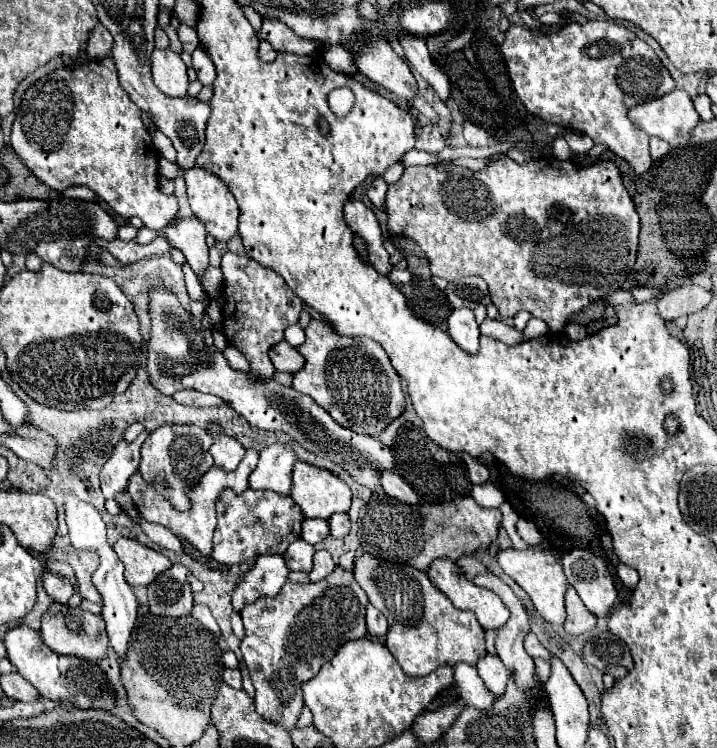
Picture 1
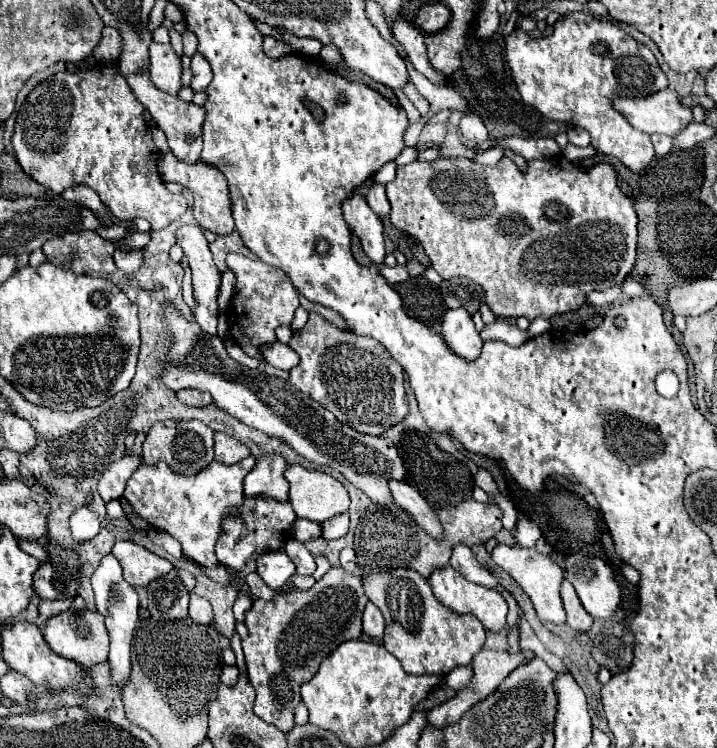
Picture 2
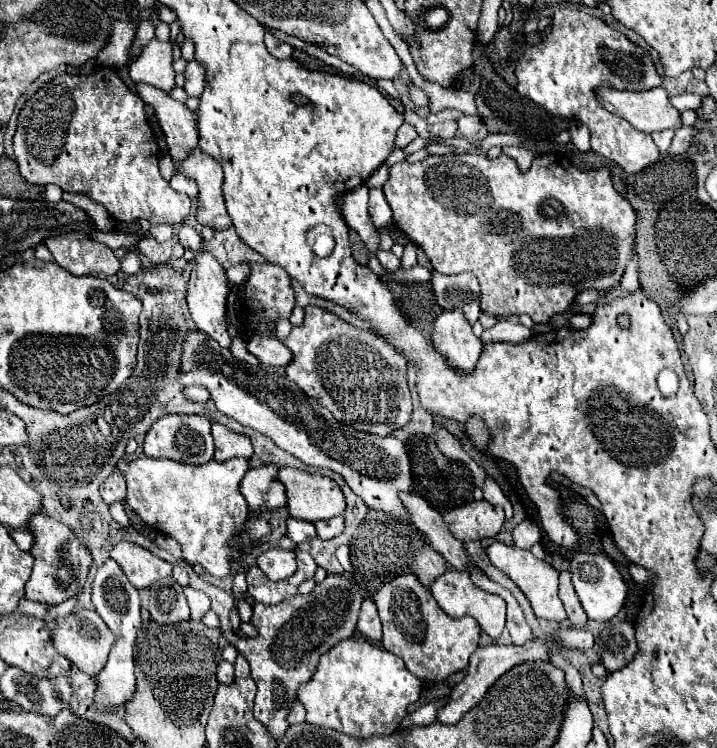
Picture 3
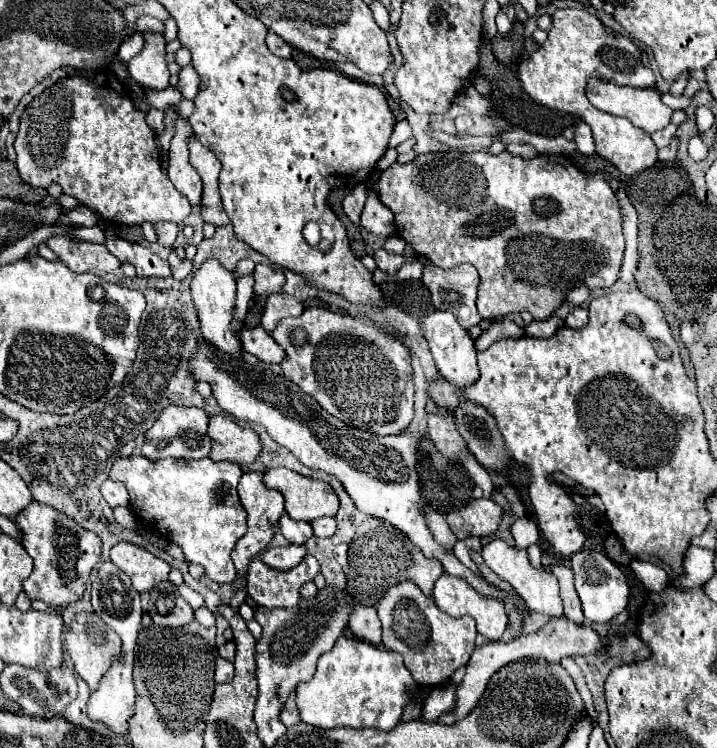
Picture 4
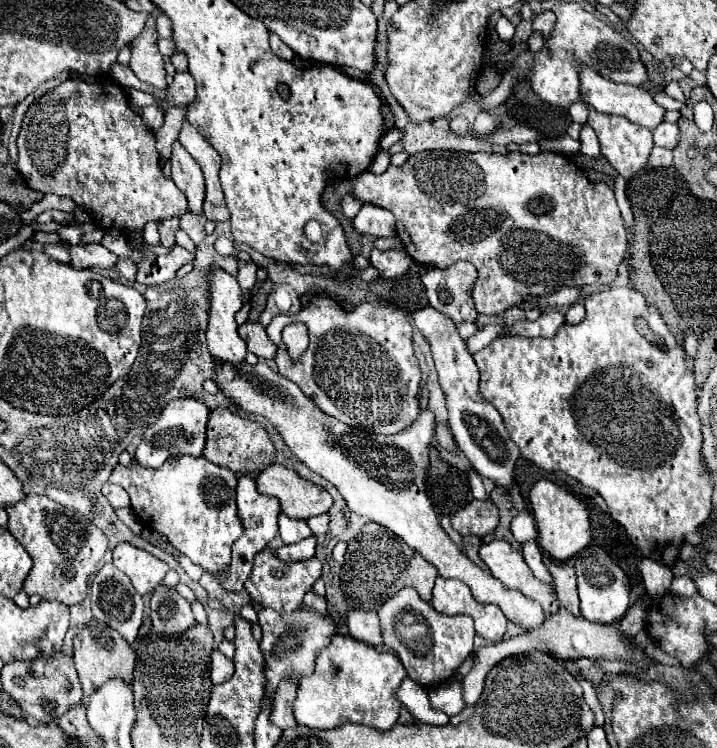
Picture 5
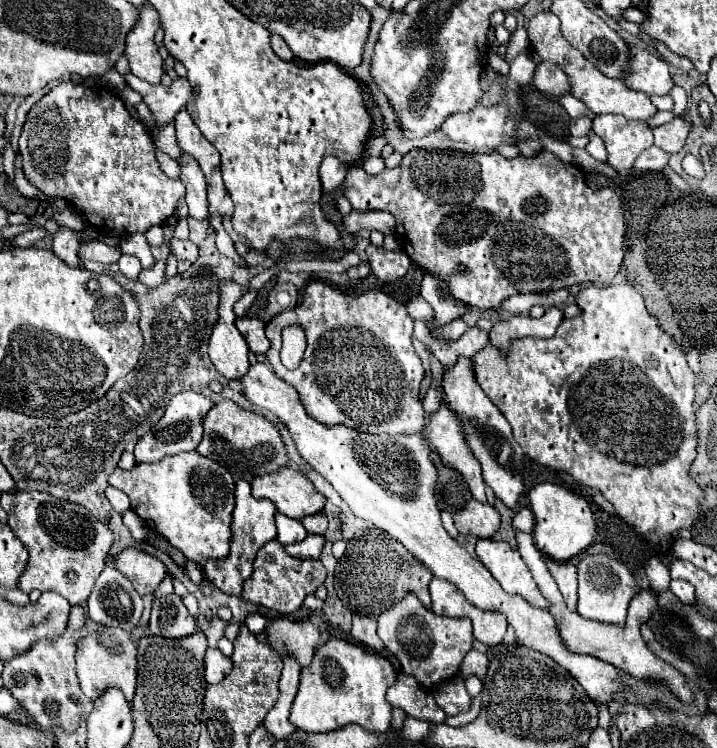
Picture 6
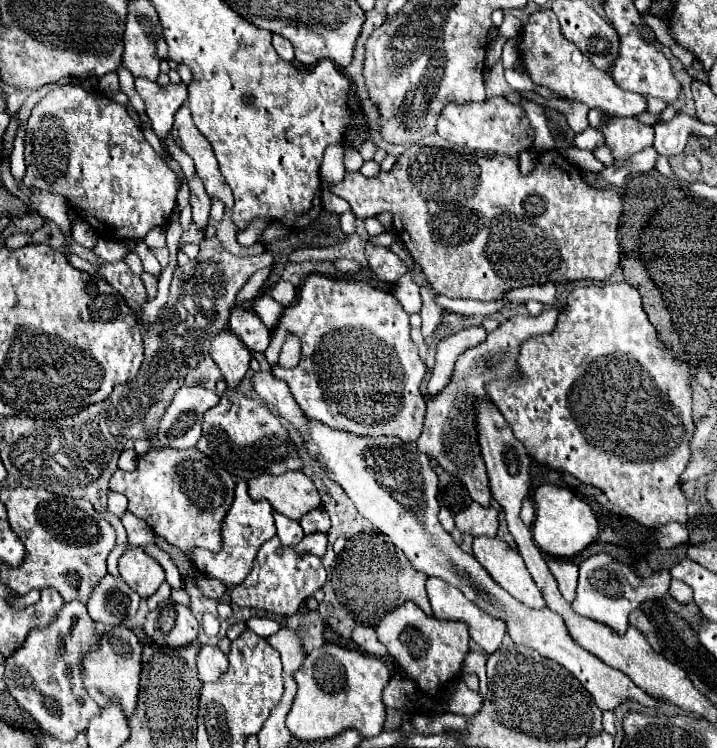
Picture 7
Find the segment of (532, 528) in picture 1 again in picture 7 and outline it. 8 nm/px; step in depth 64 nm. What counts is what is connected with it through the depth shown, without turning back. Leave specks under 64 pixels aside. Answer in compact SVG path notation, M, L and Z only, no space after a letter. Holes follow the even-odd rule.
M528 496L528 498L524 500L524 504L522 504L520 518L524 520L526 526L532 526L532 522L534 522L534 514L536 514L536 510L534 510L534 500Z

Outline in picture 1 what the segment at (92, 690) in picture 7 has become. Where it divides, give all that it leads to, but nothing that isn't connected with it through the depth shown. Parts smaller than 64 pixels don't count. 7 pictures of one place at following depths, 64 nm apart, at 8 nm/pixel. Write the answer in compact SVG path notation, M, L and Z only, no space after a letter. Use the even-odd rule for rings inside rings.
M52 604L46 610L46 614L42 616L40 636L42 636L44 644L48 648L52 648L54 652L76 656L76 658L82 658L88 662L96 662L108 654L108 636L106 636L102 616L96 616L96 614L84 612L84 610L74 612L72 608L64 606L64 604Z

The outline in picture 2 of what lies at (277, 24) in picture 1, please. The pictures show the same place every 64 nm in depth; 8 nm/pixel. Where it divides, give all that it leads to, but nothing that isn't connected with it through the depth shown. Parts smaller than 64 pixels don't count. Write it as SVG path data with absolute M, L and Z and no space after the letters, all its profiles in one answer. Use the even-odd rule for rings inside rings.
M276 28L276 30L282 32L284 42L286 42L288 46L292 46L292 50L296 50L296 52L304 52L304 54L316 56L316 54L320 54L320 50L322 50L322 44L320 44L318 40L312 40L312 38L296 38L296 36L288 34L286 30L280 30L280 28Z

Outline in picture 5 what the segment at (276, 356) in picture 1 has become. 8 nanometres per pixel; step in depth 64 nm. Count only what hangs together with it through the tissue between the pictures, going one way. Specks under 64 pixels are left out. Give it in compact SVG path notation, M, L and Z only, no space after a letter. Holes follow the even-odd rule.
M244 322L238 326L238 334L246 340L248 352L256 354L258 358L274 358L276 346L268 340L266 330L260 322Z

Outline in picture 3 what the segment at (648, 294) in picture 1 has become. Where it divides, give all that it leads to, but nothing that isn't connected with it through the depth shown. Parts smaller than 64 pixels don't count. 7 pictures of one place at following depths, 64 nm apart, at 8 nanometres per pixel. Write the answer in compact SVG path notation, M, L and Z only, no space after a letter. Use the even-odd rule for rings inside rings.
M632 254L630 262L626 266L626 270L622 274L622 280L620 280L620 286L628 292L634 292L634 290L640 288L640 284L638 284L638 256L636 254Z

